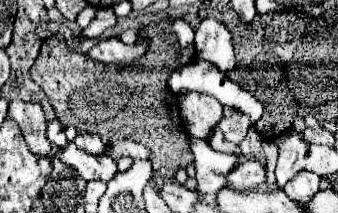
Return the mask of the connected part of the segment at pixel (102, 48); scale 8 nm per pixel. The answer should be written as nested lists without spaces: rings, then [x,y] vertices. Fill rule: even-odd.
[[[108,38],[98,42],[96,46],[92,46],[88,50],[88,56],[94,60],[100,60],[104,64],[118,64],[118,66],[126,66],[128,62],[140,58],[146,52],[146,42],[128,46],[124,42],[120,42],[118,38]]]

